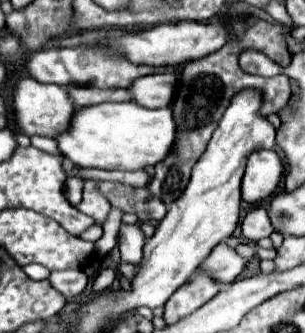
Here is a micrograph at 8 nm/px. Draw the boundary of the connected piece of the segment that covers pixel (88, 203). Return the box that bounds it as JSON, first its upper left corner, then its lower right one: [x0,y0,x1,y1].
[76,181,111,225]

